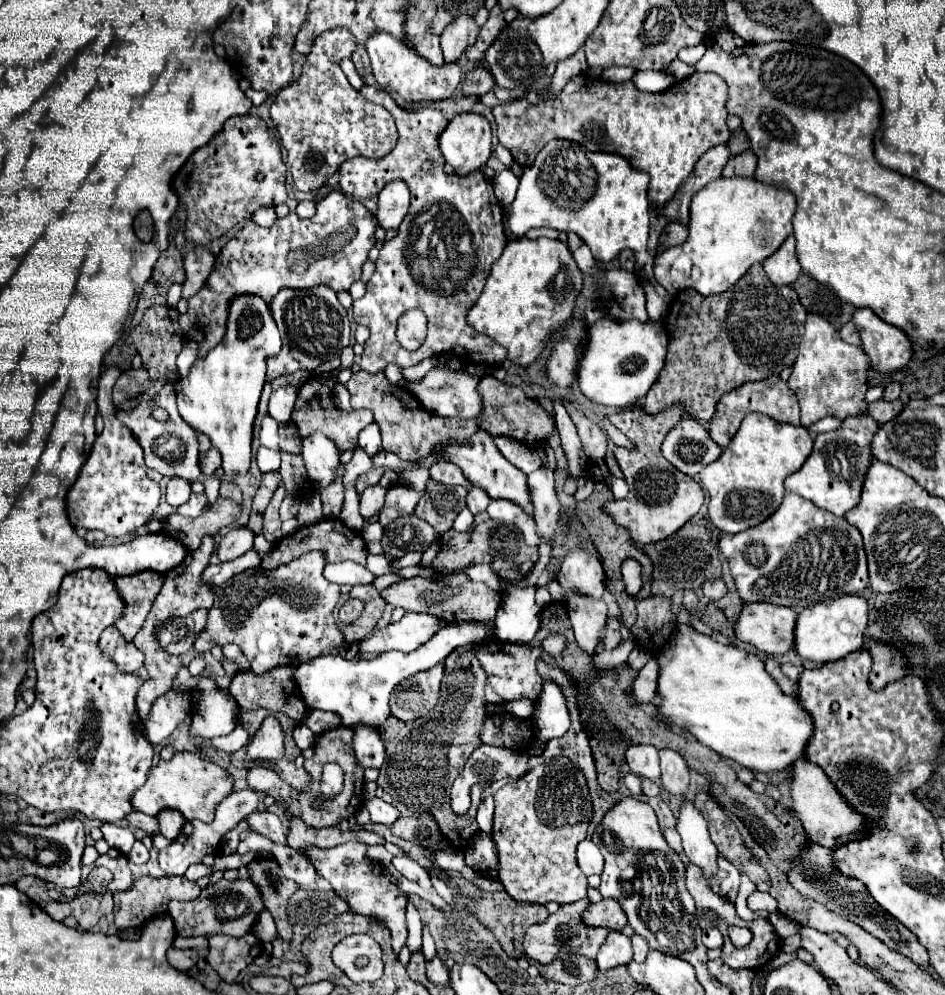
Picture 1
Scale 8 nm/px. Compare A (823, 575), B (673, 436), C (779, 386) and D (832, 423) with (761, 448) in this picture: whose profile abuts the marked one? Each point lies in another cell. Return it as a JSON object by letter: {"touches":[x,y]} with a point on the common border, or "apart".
{"A":{"touches":[758,523]},"B":{"touches":[711,462]},"C":{"touches":[765,415]},"D":{"touches":[810,433]}}

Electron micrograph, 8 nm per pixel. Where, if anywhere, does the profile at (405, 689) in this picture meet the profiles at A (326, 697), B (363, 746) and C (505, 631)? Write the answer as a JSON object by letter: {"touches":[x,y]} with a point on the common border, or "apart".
{"A":{"touches":[391,692]},"B":"apart","C":"apart"}

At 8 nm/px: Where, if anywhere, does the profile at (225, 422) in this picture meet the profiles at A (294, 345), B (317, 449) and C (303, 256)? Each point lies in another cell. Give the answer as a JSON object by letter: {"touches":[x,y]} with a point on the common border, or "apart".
{"A":{"touches":[280,338]},"B":"apart","C":{"touches":[227,316]}}

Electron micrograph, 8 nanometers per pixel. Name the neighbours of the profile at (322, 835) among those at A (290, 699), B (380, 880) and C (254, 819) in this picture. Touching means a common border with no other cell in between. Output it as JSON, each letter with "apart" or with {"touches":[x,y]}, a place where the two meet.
{"A":"apart","B":{"touches":[328,847]},"C":{"touches":[285,836]}}

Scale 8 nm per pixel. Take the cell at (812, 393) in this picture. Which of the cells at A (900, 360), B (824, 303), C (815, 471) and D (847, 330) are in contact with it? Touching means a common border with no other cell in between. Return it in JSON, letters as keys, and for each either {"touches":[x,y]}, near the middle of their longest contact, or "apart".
{"A":{"touches":[867,357]},"B":{"touches":[830,322]},"C":{"touches":[854,415]},"D":{"touches":[846,341]}}

